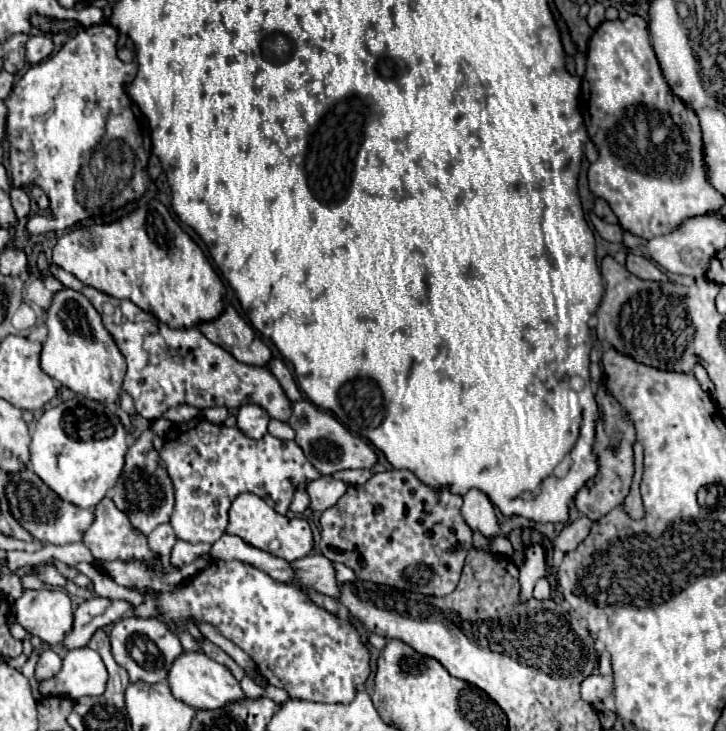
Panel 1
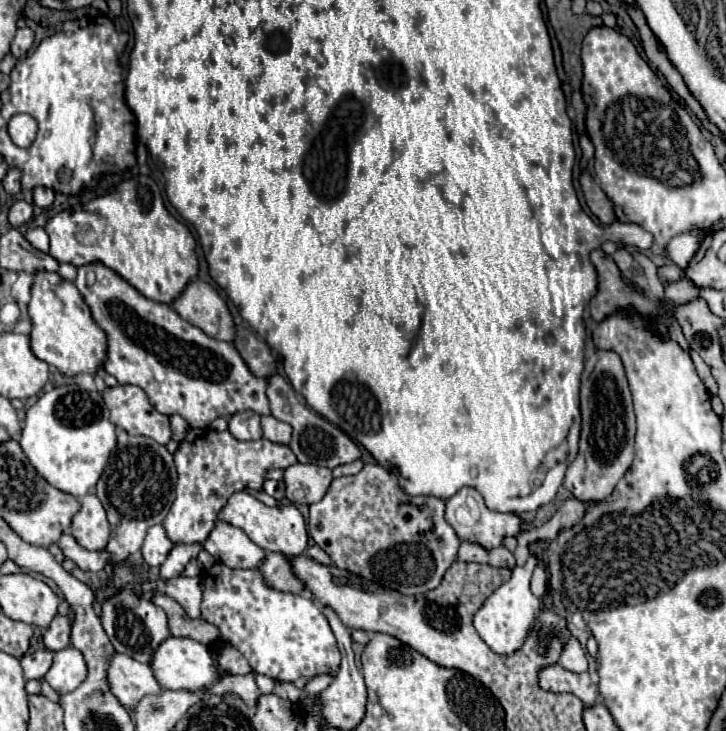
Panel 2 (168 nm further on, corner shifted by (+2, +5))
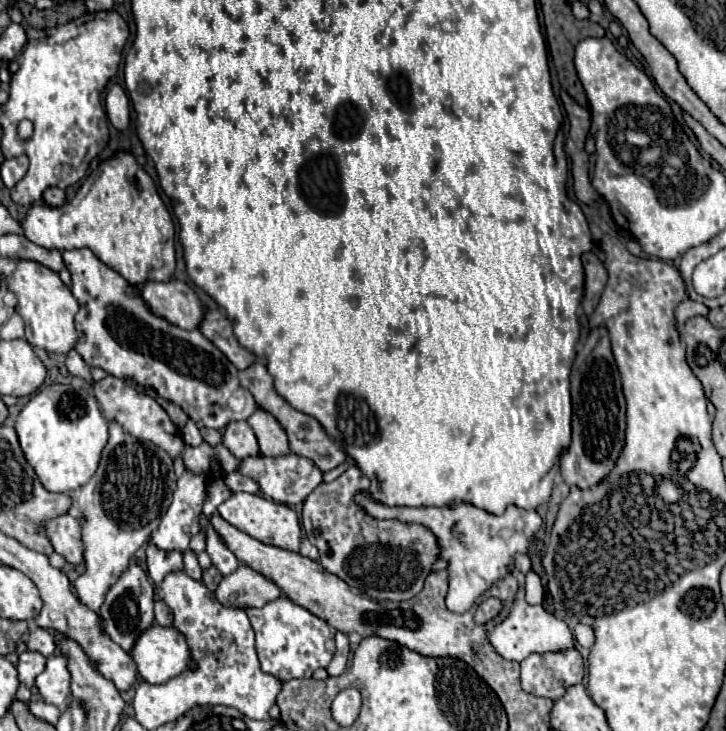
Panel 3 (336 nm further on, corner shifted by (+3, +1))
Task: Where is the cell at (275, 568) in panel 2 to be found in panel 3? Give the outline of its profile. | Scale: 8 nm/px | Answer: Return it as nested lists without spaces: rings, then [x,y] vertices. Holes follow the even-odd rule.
[[[241,565],[235,573],[227,575],[215,591],[215,597],[227,607],[263,607],[265,603],[279,599],[283,591],[265,575],[257,573],[249,565]]]

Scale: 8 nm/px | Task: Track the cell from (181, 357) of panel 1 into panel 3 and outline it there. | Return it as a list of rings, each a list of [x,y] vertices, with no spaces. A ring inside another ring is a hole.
[[[89,249],[63,251],[63,261],[73,279],[71,293],[79,301],[79,313],[75,315],[75,323],[77,329],[85,333],[77,345],[77,351],[89,367],[99,367],[117,379],[131,379],[135,385],[155,389],[159,397],[179,405],[197,423],[199,429],[211,427],[221,431],[227,423],[249,419],[257,411],[253,395],[239,383],[237,367],[201,331],[185,331],[155,315],[143,301],[139,291],[131,287],[117,271],[101,263]]]

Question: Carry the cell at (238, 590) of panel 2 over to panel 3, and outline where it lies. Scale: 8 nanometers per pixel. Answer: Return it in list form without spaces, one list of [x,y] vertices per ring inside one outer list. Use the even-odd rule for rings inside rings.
[[[279,597],[263,607],[247,607],[245,613],[255,631],[255,649],[263,673],[277,677],[279,681],[303,679],[311,677],[315,669],[331,663],[335,655],[335,635],[331,627],[289,597]]]

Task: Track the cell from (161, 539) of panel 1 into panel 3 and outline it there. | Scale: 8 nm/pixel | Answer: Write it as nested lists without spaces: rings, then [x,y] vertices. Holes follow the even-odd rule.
[[[151,541],[147,545],[147,573],[153,583],[159,583],[167,573],[183,567],[183,557],[179,551],[157,549]]]

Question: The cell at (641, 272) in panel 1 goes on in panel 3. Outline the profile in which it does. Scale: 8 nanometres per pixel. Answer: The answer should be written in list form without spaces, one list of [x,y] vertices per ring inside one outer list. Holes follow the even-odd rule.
[[[685,299],[677,305],[675,309],[675,319],[677,319],[677,329],[679,333],[683,333],[683,325],[689,317],[695,317],[695,315],[707,315],[707,307],[703,303],[697,303],[693,299]]]

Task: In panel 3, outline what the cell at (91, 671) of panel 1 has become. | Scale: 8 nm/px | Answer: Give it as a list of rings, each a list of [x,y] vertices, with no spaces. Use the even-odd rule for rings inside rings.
[[[51,655],[47,659],[47,667],[35,681],[39,693],[45,703],[53,703],[59,709],[65,709],[65,701],[71,695],[71,673],[67,667],[67,659],[63,655]]]

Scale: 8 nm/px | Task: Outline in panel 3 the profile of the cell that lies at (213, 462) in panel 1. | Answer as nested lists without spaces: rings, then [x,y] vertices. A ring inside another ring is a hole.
[[[189,469],[183,471],[183,475],[177,479],[177,491],[173,493],[173,503],[171,507],[167,509],[165,517],[161,519],[159,527],[151,533],[151,541],[163,549],[163,551],[187,551],[189,547],[189,541],[193,535],[197,535],[201,531],[201,521],[199,521],[199,515],[203,511],[203,499],[205,499],[205,487],[207,487],[207,481],[217,477],[215,473],[193,473]]]

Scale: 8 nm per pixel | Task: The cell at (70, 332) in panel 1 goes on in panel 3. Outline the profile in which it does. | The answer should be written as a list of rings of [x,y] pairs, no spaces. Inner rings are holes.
[[[19,261],[17,271],[9,281],[9,289],[19,299],[19,315],[25,321],[25,339],[29,345],[55,355],[67,355],[71,349],[75,349],[83,337],[83,333],[75,327],[75,313],[79,311],[79,303],[55,271],[39,263]]]

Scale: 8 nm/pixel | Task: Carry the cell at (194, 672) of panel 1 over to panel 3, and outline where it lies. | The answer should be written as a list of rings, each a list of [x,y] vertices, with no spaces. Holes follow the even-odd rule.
[[[153,625],[151,629],[147,629],[141,637],[139,643],[135,643],[131,657],[135,659],[137,667],[139,667],[139,675],[143,677],[143,681],[147,683],[167,683],[169,679],[181,675],[183,671],[193,671],[195,669],[195,661],[191,657],[191,649],[187,645],[187,639],[175,629],[175,627],[161,627],[161,625]]]

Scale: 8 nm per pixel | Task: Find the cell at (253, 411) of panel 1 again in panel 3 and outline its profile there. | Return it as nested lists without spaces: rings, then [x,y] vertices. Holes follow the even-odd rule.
[[[231,421],[225,427],[225,441],[223,445],[239,459],[245,457],[257,457],[259,455],[259,445],[257,437],[247,421]]]

